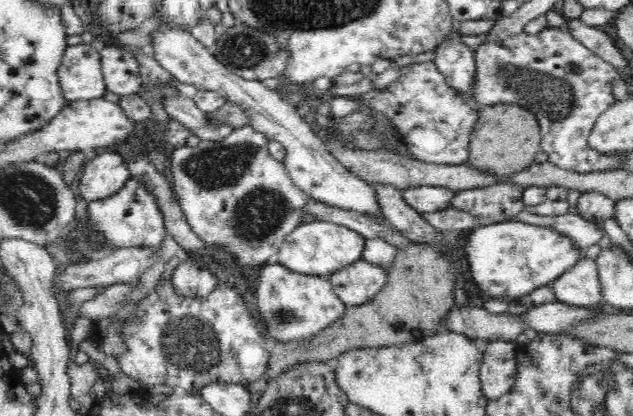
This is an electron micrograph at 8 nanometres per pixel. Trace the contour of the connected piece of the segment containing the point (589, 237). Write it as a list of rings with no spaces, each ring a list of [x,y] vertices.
[[[524,209],[517,216],[511,217],[509,221],[521,221],[530,225],[555,229],[572,239],[575,247],[584,250],[590,245],[598,243],[606,234],[604,230],[598,228],[596,223],[592,223],[581,215],[570,212],[564,215],[547,216],[536,215]]]

